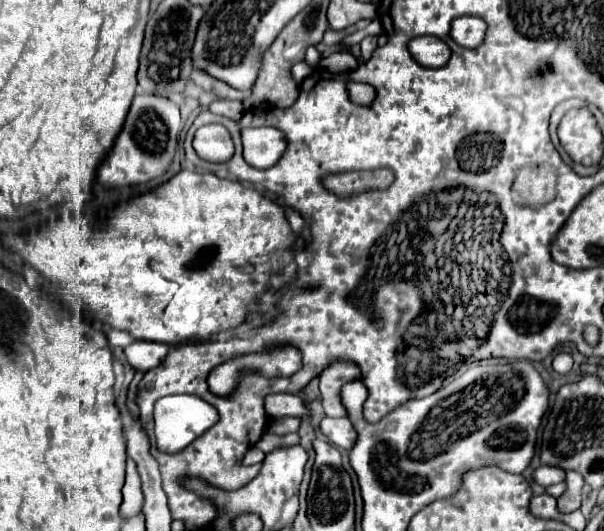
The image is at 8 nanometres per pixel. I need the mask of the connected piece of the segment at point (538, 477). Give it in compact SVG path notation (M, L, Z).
M541 466L541 468L535 470L533 478L535 478L535 482L541 484L541 486L551 486L551 484L563 482L565 472L559 470L559 468L555 468L555 466L553 466L553 468L551 468L551 466Z

